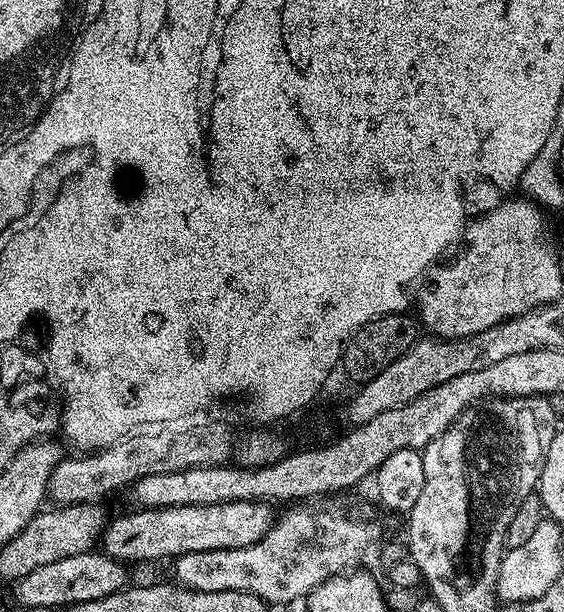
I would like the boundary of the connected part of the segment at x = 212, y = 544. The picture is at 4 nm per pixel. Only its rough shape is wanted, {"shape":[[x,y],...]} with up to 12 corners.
{"shape":[[268,503],[130,509],[100,547],[119,563],[244,549]]}

